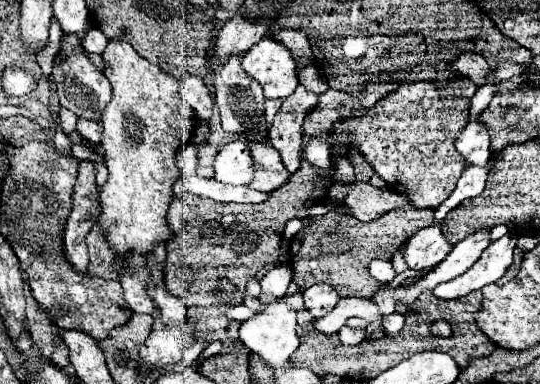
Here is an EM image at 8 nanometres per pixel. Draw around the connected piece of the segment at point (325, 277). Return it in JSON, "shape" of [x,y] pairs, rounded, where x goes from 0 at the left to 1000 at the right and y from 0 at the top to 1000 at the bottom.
{"shape":[[[611,542],[596,563],[563,568],[559,599],[541,620],[541,688],[544,734],[556,755],[567,755],[589,734],[604,734],[626,755],[630,771],[674,771],[689,776],[696,724],[685,719],[681,688],[693,672],[722,677],[733,646],[744,641],[759,609],[774,604],[781,589],[804,578],[804,547],[767,547],[767,542],[730,542],[689,578],[663,578],[648,557],[633,557]]]}

